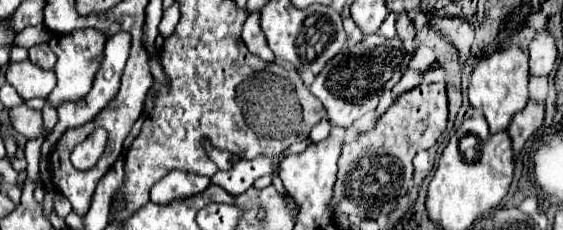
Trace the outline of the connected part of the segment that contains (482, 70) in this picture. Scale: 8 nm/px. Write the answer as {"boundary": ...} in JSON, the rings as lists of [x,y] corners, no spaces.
{"boundary":[[[519,47],[495,51],[493,55],[477,63],[469,83],[469,101],[475,109],[483,109],[483,115],[489,123],[489,131],[497,133],[501,129],[507,129],[513,113],[525,107],[525,101],[529,99],[527,79],[529,79],[527,55]]]}

